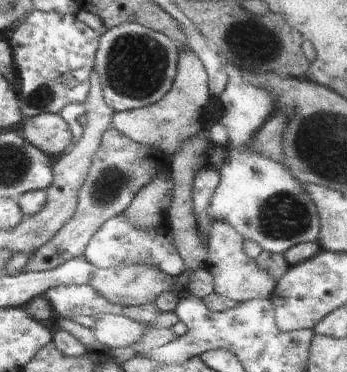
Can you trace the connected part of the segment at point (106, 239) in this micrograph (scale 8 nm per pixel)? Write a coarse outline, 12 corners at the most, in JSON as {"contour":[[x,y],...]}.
{"contour":[[107,219],[83,256],[97,269],[186,267],[168,225]]}

